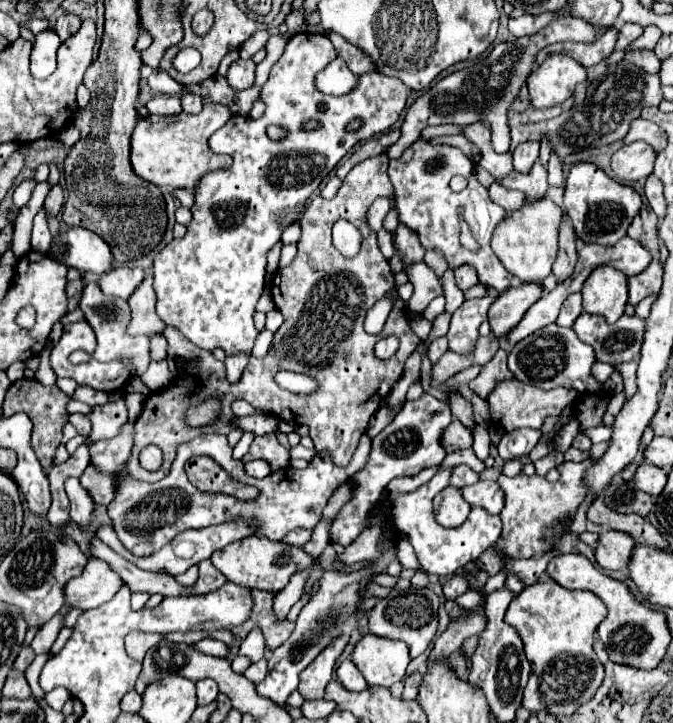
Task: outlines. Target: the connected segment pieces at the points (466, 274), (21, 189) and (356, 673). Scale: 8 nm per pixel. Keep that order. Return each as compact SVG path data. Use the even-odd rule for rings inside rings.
M463 265L463 267L455 269L455 281L457 281L457 287L465 292L467 287L473 287L479 281L477 271L471 265Z
M25 179L17 189L15 189L15 193L13 193L13 205L19 209L19 207L23 207L27 201L29 201L29 197L31 197L31 191L33 191L33 187L35 187L37 183L35 183L35 179Z
M345 659L345 661L339 665L337 677L339 677L339 681L343 683L343 687L349 689L349 691L363 691L363 689L367 689L367 683L365 683L361 671L355 667L355 663L353 663L351 659Z

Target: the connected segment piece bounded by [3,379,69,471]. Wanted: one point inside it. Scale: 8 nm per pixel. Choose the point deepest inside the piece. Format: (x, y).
(45, 406)

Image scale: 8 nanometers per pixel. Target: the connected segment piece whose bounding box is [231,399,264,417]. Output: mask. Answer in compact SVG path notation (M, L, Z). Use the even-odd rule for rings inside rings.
M243 399L234 401L232 403L231 408L233 413L238 417L243 417L247 415L256 415L256 414L264 415L264 413L261 410L251 407L251 405L249 405L249 403L247 403Z

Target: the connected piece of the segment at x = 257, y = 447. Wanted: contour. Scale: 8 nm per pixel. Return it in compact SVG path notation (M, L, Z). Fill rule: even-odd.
M270 433L258 436L251 443L247 455L243 457L243 461L255 461L255 459L263 459L271 465L271 471L279 471L288 467L290 454L289 450L280 444L276 435Z

